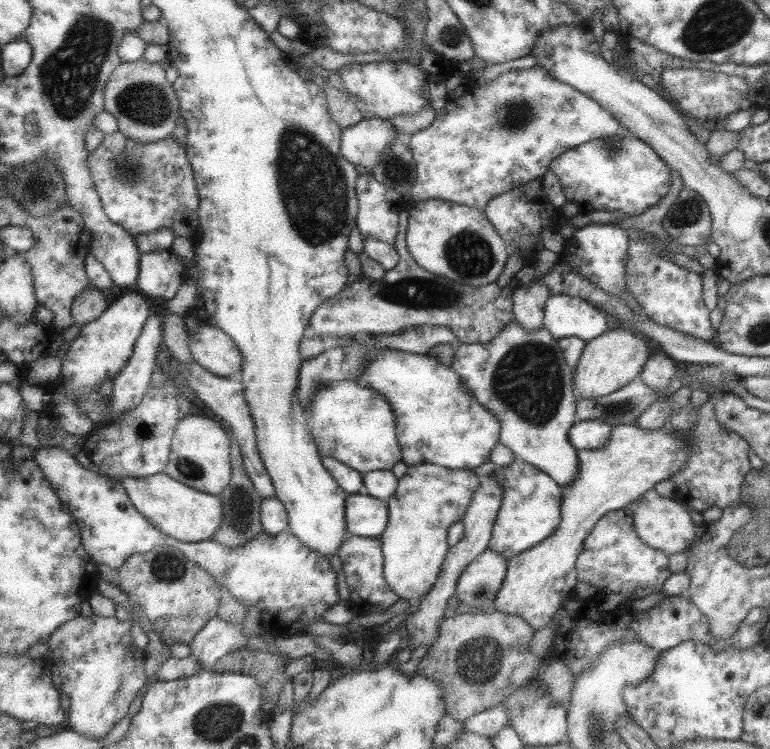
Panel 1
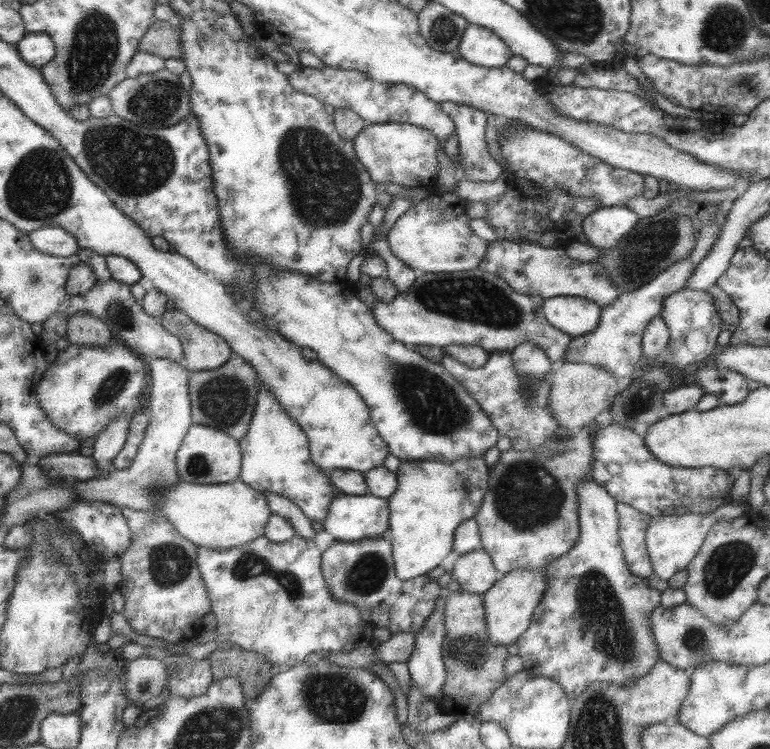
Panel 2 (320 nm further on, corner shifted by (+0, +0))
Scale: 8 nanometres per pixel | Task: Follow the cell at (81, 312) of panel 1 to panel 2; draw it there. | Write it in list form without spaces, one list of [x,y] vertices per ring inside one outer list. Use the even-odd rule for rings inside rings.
[[[86,312],[70,316],[66,323],[66,333],[63,338],[69,344],[103,349],[113,340],[105,323]]]

